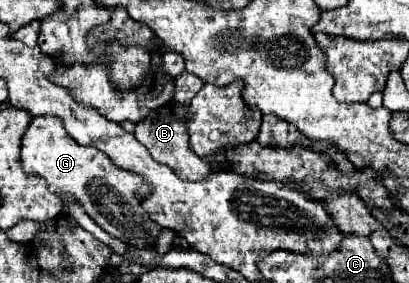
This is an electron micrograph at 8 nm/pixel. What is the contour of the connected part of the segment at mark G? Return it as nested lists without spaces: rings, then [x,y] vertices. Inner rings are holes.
[[[35,116],[29,122],[29,128],[21,138],[21,166],[25,174],[45,178],[49,190],[57,196],[69,194],[77,198],[87,214],[111,236],[139,248],[155,244],[161,226],[155,224],[139,204],[141,198],[149,194],[149,184],[141,176],[117,168],[113,160],[95,146],[77,144],[63,130],[61,118]]]

